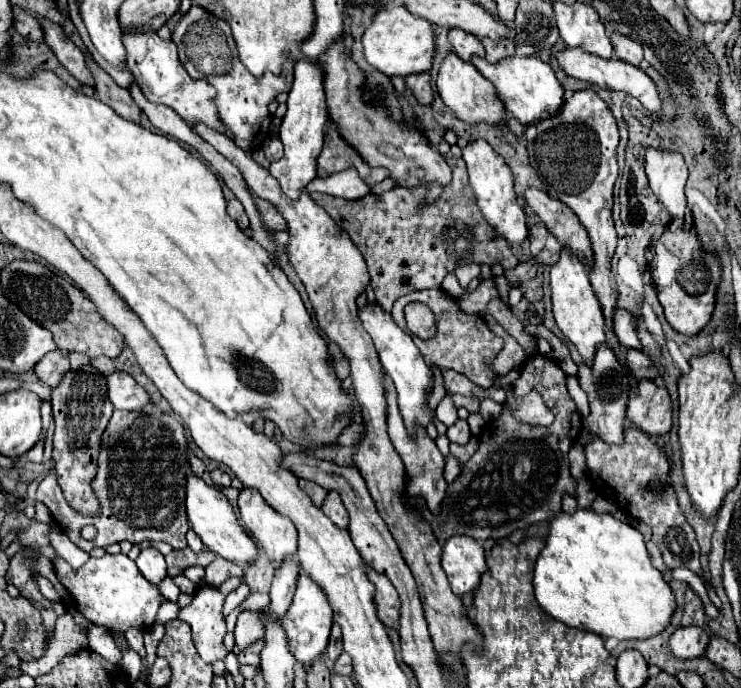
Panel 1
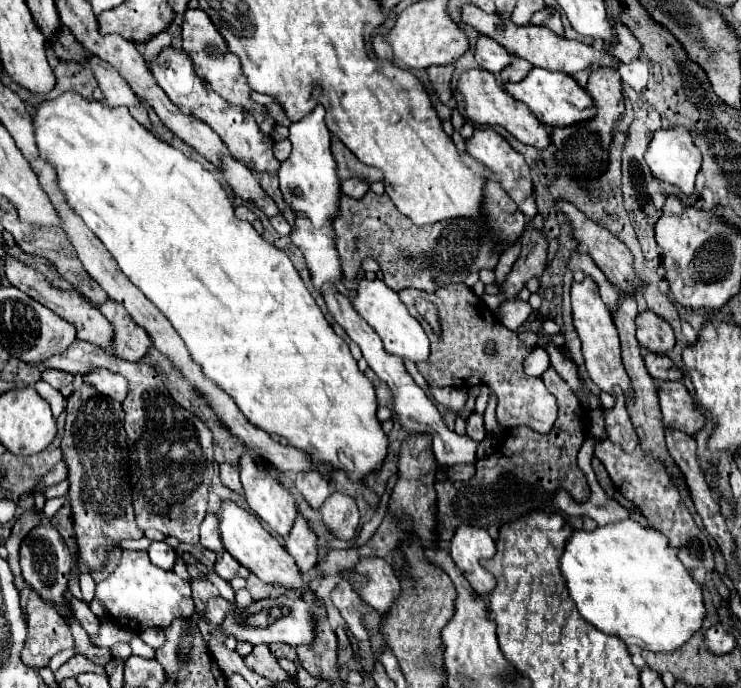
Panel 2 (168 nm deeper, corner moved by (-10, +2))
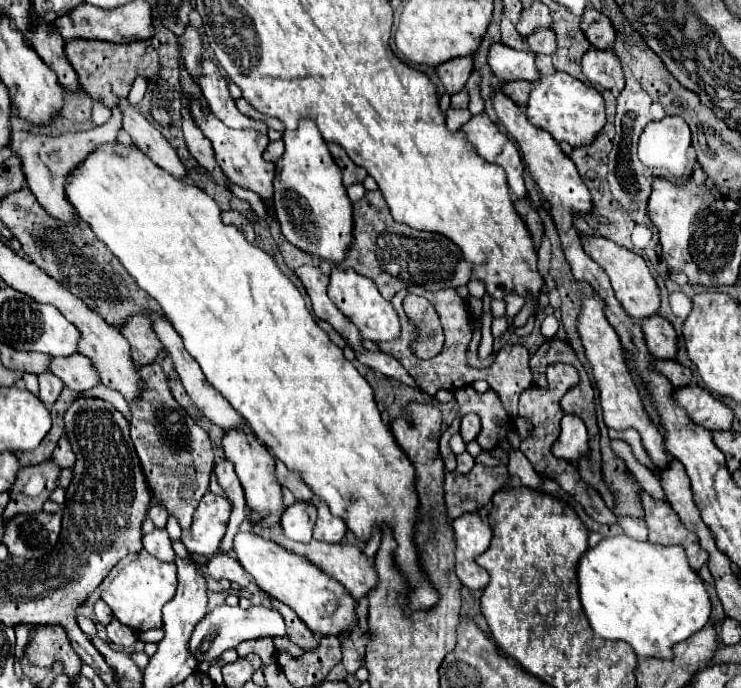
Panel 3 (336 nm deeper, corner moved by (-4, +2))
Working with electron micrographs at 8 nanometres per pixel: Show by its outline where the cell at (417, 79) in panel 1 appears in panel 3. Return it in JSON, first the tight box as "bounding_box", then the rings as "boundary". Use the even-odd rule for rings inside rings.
{"bounding_box":[437,57,471,95],"boundary":[[[457,57],[437,65],[437,75],[445,87],[445,93],[455,95],[465,87],[467,77],[471,75],[471,57]]]}

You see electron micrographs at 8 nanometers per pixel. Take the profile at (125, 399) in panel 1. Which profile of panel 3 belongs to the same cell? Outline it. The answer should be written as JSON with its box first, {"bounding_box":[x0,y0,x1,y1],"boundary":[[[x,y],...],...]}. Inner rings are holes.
{"bounding_box":[51,353,101,391],"boundary":[[[73,353],[69,357],[55,357],[51,363],[51,373],[57,375],[65,387],[73,391],[91,391],[101,385],[101,377],[97,377],[97,369],[93,369],[91,361],[81,353]]]}

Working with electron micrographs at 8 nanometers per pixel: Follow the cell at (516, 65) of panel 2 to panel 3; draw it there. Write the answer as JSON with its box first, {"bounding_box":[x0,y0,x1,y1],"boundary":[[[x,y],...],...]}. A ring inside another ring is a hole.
{"bounding_box":[501,79,531,107],"boundary":[[[525,79],[507,81],[507,83],[503,83],[501,91],[503,91],[507,97],[511,97],[519,107],[523,107],[525,101],[527,101],[527,95],[529,95],[529,91],[531,91],[531,83],[525,81]]]}

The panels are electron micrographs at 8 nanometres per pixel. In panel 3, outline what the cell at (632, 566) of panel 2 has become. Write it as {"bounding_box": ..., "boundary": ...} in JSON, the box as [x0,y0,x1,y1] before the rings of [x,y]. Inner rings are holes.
{"bounding_box":[577,535,711,657],"boundary":[[[627,535],[605,537],[597,547],[589,547],[577,565],[579,599],[589,619],[591,629],[605,639],[627,641],[637,655],[671,657],[671,647],[701,631],[711,615],[707,589],[699,575],[689,567],[683,547],[655,545],[649,541],[635,541]]]}

